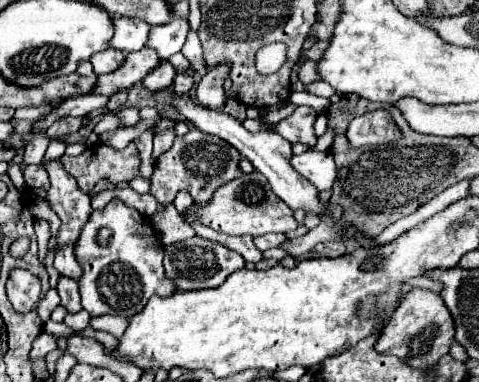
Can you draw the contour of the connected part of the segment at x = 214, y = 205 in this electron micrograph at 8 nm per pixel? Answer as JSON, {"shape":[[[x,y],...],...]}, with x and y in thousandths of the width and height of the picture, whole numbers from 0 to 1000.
{"shape":[[[526,448],[522,458],[501,458],[497,469],[484,469],[480,479],[455,490],[447,500],[443,521],[434,531],[401,531],[401,542],[384,558],[388,584],[422,584],[430,594],[443,594],[455,610],[472,615],[555,615],[555,610],[601,610],[610,605],[610,547],[580,521],[564,484],[555,479],[555,463],[547,463],[539,448]]]}

